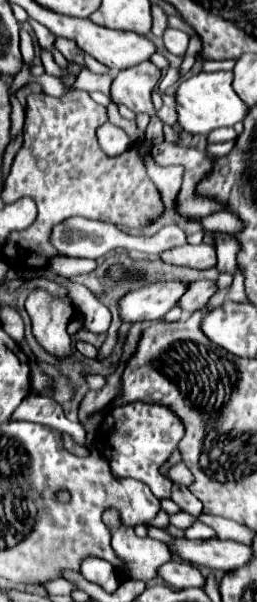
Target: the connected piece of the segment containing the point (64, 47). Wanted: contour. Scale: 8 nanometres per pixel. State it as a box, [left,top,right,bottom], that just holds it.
[57,37,85,68]

